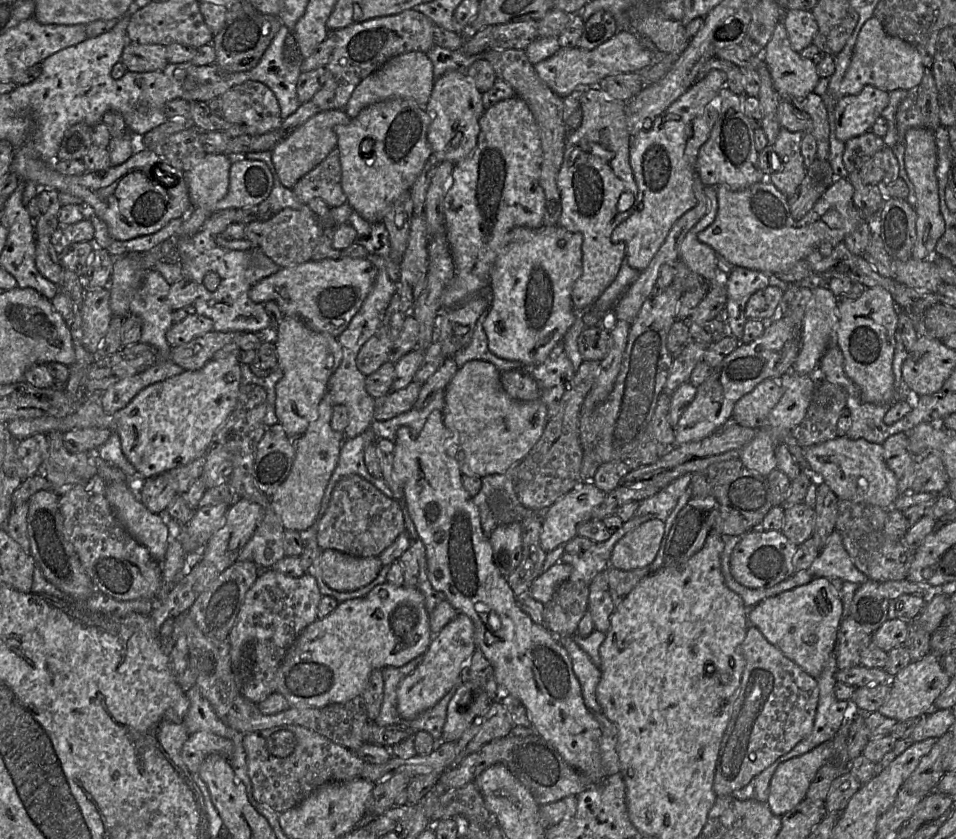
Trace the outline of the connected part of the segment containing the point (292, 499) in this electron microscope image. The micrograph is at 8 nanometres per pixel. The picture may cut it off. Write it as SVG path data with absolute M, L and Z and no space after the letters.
M325 396L320 401L315 418L309 423L305 433L296 439L296 452L287 478L270 497L271 507L285 530L304 531L315 522L321 500L334 471L344 435L331 427L333 404Z

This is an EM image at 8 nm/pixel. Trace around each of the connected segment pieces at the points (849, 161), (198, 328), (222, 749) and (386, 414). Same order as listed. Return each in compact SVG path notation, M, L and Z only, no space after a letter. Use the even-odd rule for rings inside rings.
M871 131L846 141L843 162L847 173L859 171L866 161L884 147L883 138L876 136Z
M194 313L178 323L173 323L166 332L166 339L173 348L191 342L214 330L213 321Z
M198 731L189 735L182 746L181 756L191 774L199 774L200 766L208 755L216 753L229 758L233 749L230 739L209 731Z
M412 381L406 387L390 391L387 395L375 399L375 420L389 420L413 408L423 384Z

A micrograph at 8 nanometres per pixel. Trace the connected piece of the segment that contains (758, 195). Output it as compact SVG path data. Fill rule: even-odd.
M847 177L836 178L832 186L825 191L801 220L795 220L792 217L788 198L767 179L739 191L731 190L727 185L719 185L716 190L717 216L710 226L699 232L698 239L712 247L717 255L724 257L732 265L768 274L776 275L789 270L796 262L806 259L822 242L830 242L835 247L844 241L845 236L860 221L864 220L853 203L854 188Z

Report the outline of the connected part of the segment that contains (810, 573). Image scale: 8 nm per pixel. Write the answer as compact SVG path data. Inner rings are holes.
M834 530L829 536L825 547L808 569L796 572L780 583L766 587L765 590L771 590L771 593L779 595L795 587L808 584L817 578L840 578L858 585L868 580L865 574L853 564L837 530Z

